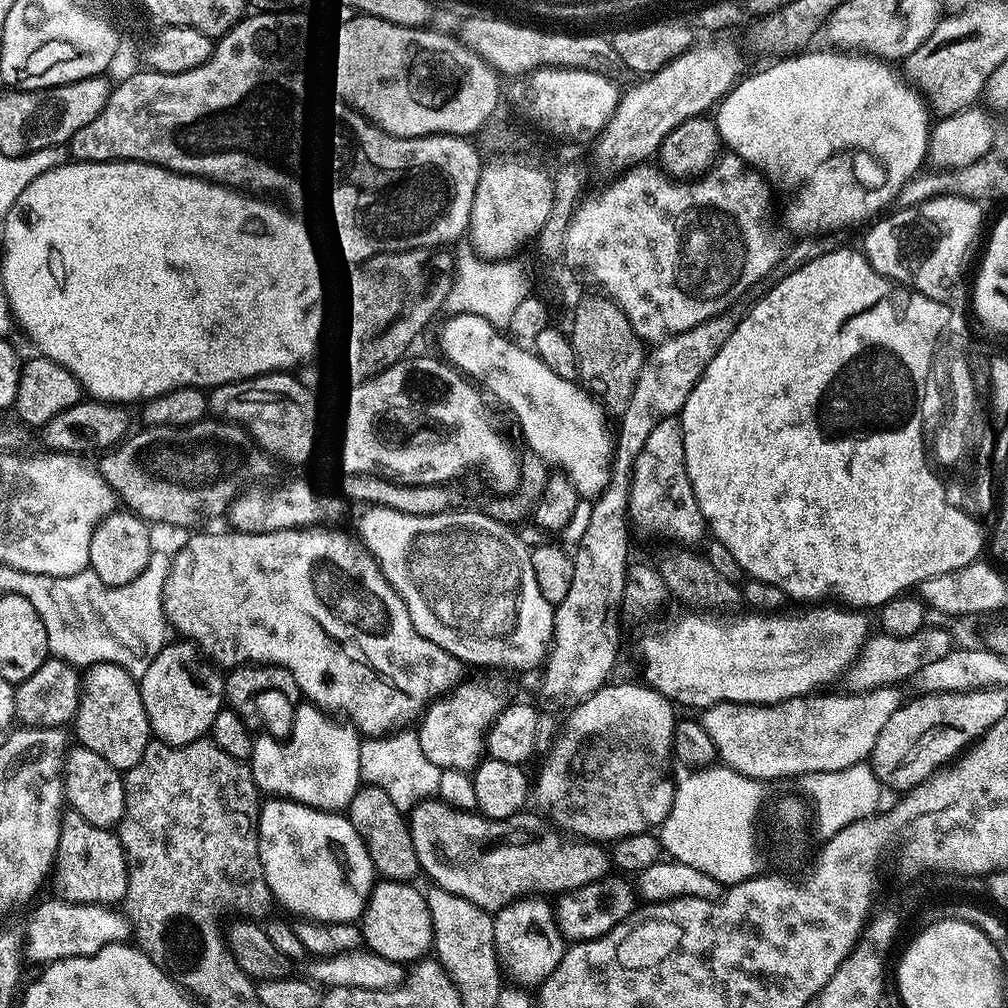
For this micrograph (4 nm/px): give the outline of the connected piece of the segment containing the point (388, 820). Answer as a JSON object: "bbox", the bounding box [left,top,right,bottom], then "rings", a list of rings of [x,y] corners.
{"bbox":[346,785,421,881],"rings":[[[361,785],[346,809],[348,820],[358,830],[377,877],[385,880],[415,881],[421,875],[418,854],[414,854],[414,838],[410,838],[408,822],[392,798],[378,786]]]}

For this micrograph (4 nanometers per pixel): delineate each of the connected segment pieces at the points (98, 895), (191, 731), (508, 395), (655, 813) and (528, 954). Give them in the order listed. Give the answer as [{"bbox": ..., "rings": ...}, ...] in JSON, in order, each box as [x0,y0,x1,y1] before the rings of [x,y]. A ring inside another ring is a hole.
[{"bbox":[56,810,128,906],"rings":[[[68,810],[60,821],[56,874],[59,874],[59,895],[68,903],[116,906],[128,889],[128,856],[115,831],[91,825],[79,813]]]},{"bbox":[138,638,226,746],"rings":[[[183,638],[165,644],[146,674],[139,676],[138,683],[152,735],[164,744],[182,746],[205,739],[211,733],[214,718],[226,704],[221,669],[210,662],[199,645]]]},{"bbox":[443,311,614,497],"rings":[[[461,311],[458,315],[460,316],[454,316],[444,324],[443,355],[447,363],[478,382],[489,397],[492,395],[498,403],[506,404],[524,430],[527,447],[534,454],[540,455],[549,466],[558,466],[559,471],[569,473],[581,497],[601,496],[611,474],[614,449],[614,440],[611,435],[608,437],[608,424],[604,421],[605,413],[601,405],[576,380],[558,378],[558,374],[554,374],[554,370],[550,370],[550,366],[546,366],[546,362],[542,362],[535,351],[516,343],[511,336],[483,316],[475,316],[466,311]]]},{"bbox":[534,682,678,842],"rings":[[[608,682],[604,684],[603,687],[597,689],[591,696],[581,699],[575,705],[577,708],[568,716],[568,729],[557,738],[556,745],[553,746],[552,753],[549,754],[548,761],[545,762],[544,769],[540,772],[540,777],[537,780],[535,777],[534,780],[534,796],[535,799],[536,796],[540,799],[541,806],[545,808],[543,811],[565,833],[593,842],[615,842],[639,832],[659,829],[660,825],[663,824],[670,814],[672,803],[674,802],[674,794],[676,793],[676,784],[674,780],[668,777],[668,760],[671,761],[673,759],[672,736],[675,733],[675,726],[678,721],[677,709],[674,707],[672,701],[653,691],[652,688],[649,688],[643,682],[637,682],[637,684],[614,683]]]},{"bbox":[492,894,566,986],"rings":[[[533,894],[523,900],[516,900],[513,904],[508,904],[492,917],[494,942],[496,943],[496,953],[499,956],[499,963],[506,969],[508,976],[510,974],[517,976],[520,980],[525,980],[525,982],[520,981],[525,985],[533,984],[533,986],[539,986],[543,984],[544,979],[556,969],[558,962],[562,962],[566,951],[566,937],[560,930],[557,909],[553,905],[551,908],[544,900],[547,899]]]}]

